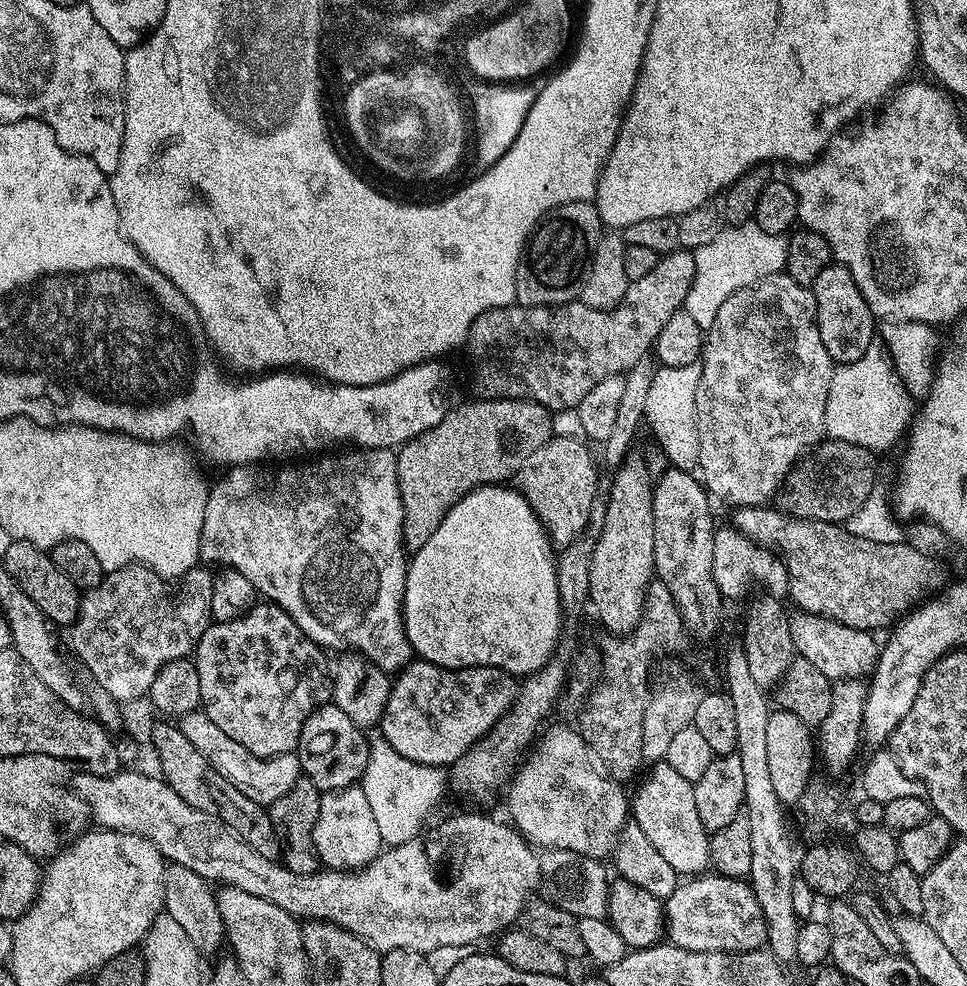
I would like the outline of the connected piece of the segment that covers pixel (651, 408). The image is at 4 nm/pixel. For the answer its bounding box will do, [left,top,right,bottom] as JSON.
[645,360,702,470]

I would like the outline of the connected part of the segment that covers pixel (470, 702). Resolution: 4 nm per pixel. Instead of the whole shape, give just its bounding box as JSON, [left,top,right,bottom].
[379,659,517,769]

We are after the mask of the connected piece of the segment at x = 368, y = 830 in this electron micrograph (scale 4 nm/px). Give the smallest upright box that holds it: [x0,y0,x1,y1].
[314,786,382,870]

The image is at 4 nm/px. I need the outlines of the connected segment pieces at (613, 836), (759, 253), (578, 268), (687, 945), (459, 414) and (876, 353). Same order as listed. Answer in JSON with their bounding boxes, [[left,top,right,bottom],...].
[[508,724,629,858],[683,222,788,326],[516,200,601,308],[663,874,767,954],[396,398,552,553],[826,338,914,454]]

